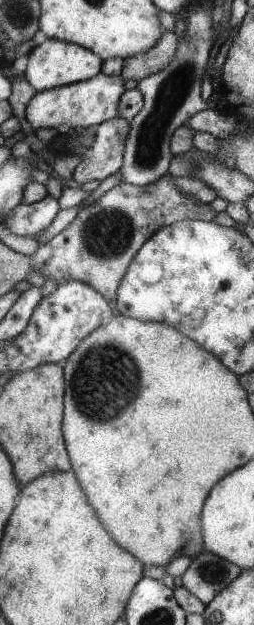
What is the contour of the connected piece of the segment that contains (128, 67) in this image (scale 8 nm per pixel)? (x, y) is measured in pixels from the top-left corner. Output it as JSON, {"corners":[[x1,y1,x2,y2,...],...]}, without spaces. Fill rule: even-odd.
{"corners":[[163,30,156,43,144,53,126,57,123,60,121,77,123,80,142,80,144,77,166,67,176,50,177,37,173,31]]}

